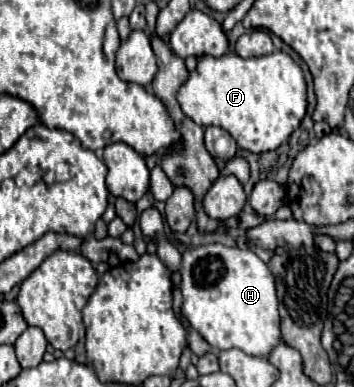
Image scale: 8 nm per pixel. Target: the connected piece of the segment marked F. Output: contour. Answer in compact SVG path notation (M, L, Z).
M283 51L251 59L241 59L233 53L219 59L205 55L199 59L197 69L189 73L177 99L183 113L195 123L221 127L241 149L265 153L287 143L291 133L299 129L307 113L307 83L301 67Z

